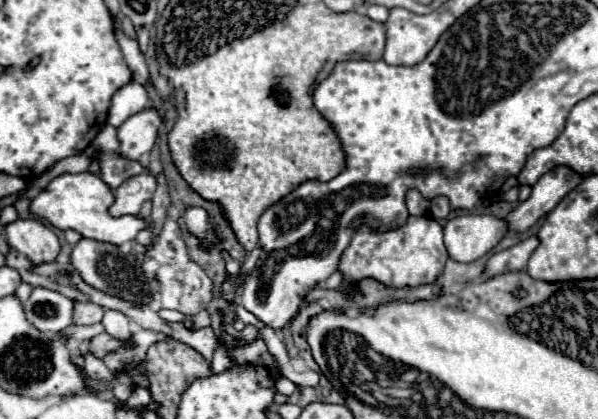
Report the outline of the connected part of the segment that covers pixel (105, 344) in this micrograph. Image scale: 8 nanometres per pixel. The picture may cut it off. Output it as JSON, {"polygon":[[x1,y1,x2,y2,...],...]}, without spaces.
{"polygon":[[99,334,99,336,91,338,91,340,81,342,79,344,79,350,81,350,81,354,87,354,89,352,89,354,93,354,97,358,105,358,109,352,115,352,121,346,129,348,131,344,129,342,121,342,121,340,117,340,117,338,109,336,109,334]]}

